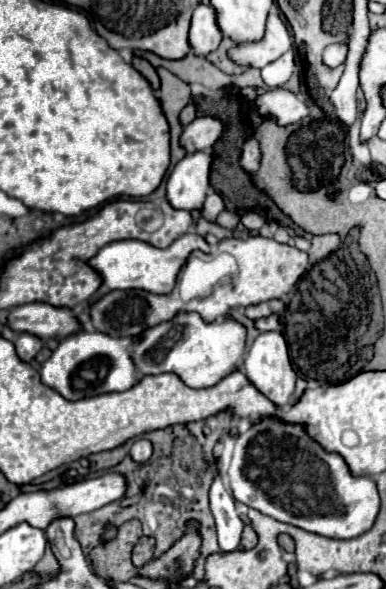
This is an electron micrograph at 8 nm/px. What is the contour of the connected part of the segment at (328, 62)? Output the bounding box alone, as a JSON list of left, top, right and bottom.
[322,41,348,69]

